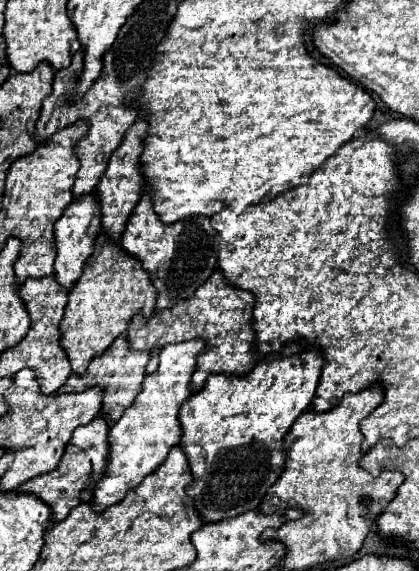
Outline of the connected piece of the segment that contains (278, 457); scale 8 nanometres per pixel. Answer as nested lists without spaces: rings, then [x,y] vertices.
[[[306,348],[294,356],[268,354],[256,362],[254,368],[242,376],[212,374],[206,384],[192,394],[180,408],[180,424],[184,428],[180,446],[190,462],[194,482],[188,488],[188,496],[196,500],[196,508],[204,522],[218,522],[224,518],[238,516],[246,510],[254,510],[264,500],[268,488],[284,472],[286,450],[284,436],[290,432],[296,418],[308,410],[318,388],[318,378],[324,366],[320,348]]]

